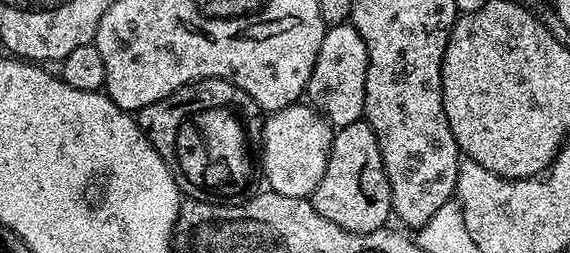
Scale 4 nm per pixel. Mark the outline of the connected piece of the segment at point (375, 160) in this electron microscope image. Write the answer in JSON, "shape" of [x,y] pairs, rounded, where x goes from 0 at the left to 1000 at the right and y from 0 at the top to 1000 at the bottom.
{"shape":[[[632,474],[611,498],[593,502],[581,553],[581,613],[574,636],[570,696],[542,771],[542,794],[558,846],[614,925],[646,925],[670,909],[688,858],[686,747],[675,696],[672,636],[658,526],[642,478]]]}

